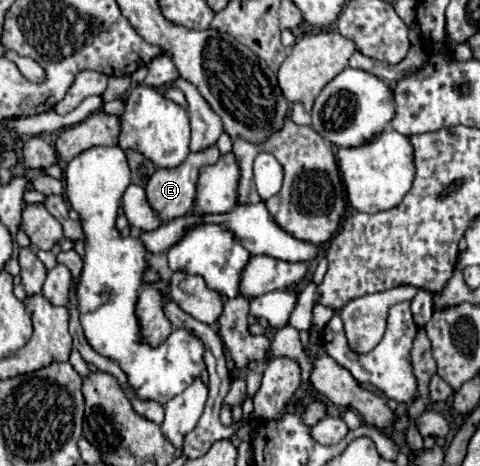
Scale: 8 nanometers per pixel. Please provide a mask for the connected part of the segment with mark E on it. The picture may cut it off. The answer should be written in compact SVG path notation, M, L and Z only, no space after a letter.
M210 145L208 149L190 153L176 169L156 169L156 173L148 179L146 195L148 195L148 201L150 201L152 209L158 211L158 217L160 217L164 223L170 221L170 219L182 217L182 215L186 215L186 213L192 209L192 205L194 205L194 195L196 195L198 171L200 171L202 165L216 163L218 157L220 157L218 147L216 147L216 145Z

